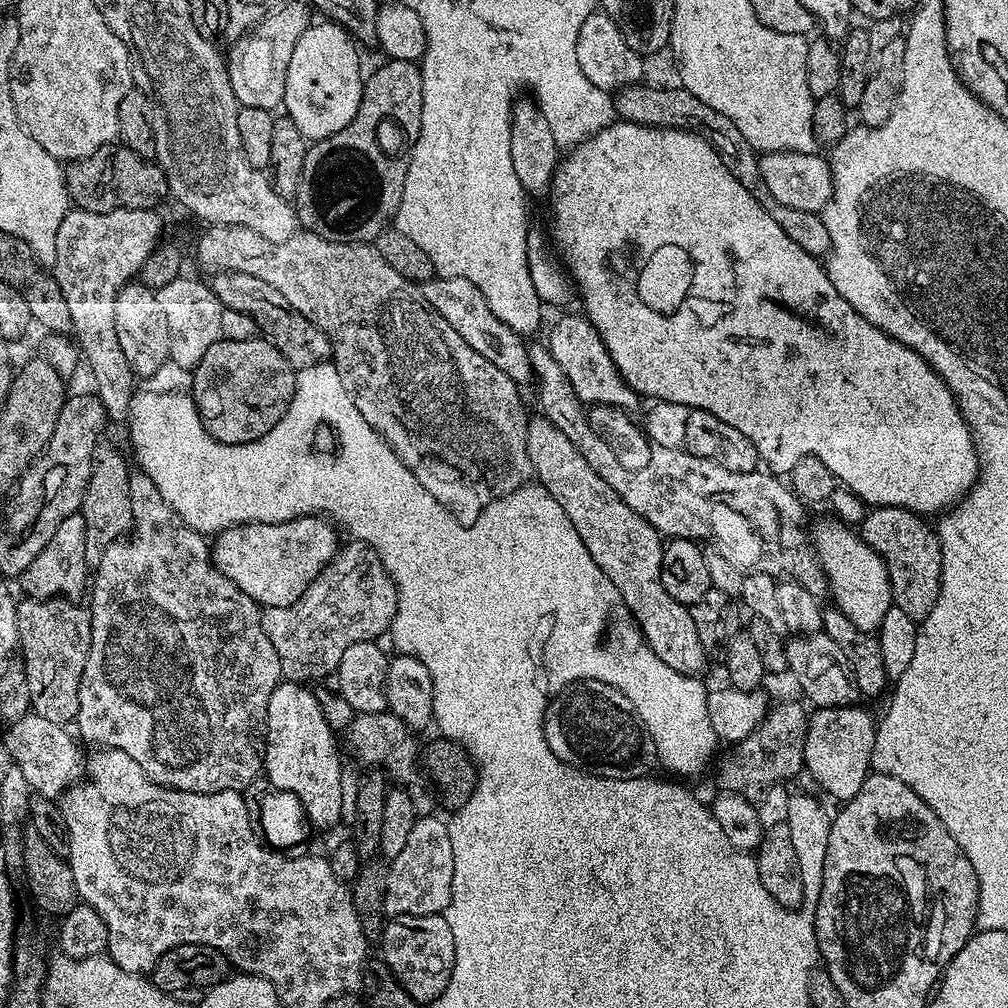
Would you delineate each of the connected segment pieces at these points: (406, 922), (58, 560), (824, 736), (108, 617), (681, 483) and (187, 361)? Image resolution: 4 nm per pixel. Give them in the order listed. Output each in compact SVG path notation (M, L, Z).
M443 915L435 916L394 916L385 923L378 943L384 951L382 963L392 971L396 981L416 1000L417 1005L427 1006L431 1000L438 998L442 990L446 990L446 982L450 982L450 974L454 966L454 934L450 934L450 926Z
M79 512L70 514L70 518L66 518L58 526L58 530L54 530L54 538L50 538L50 542L46 542L46 547L42 550L42 554L38 554L38 558L34 558L34 562L30 562L30 566L26 566L24 573L18 577L18 584L24 587L23 595L30 600L51 600L53 598L80 598L76 596L85 595L86 589L90 584L90 565L88 559L84 557L86 554L86 518Z
M855 704L816 708L809 715L806 745L803 747L804 768L826 792L847 795L860 789L870 774L877 723L874 716L872 718L860 707Z
M132 474L128 477L130 486L130 510L132 511L132 530L130 538L115 540L105 548L100 556L99 564L94 568L94 579L90 584L92 604L92 637L88 643L86 670L82 670L82 682L78 690L78 714L74 721L75 731L80 731L79 739L88 744L96 744L100 748L113 748L125 752L142 766L145 774L163 788L173 788L183 792L238 792L252 784L252 779L262 772L262 753L265 746L264 719L266 706L270 702L270 694L282 682L278 653L270 638L266 638L266 630L262 630L259 604L250 598L250 594L242 594L238 586L226 574L222 574L212 563L212 549L209 541L201 533L186 526L184 519L169 506L158 494L158 486L150 482L143 474Z
M533 343L528 349L528 356L532 359L532 370L538 380L540 376L539 411L574 444L582 458L586 458L586 462L590 462L599 476L624 499L626 506L646 518L646 522L650 522L650 526L654 526L661 537L704 542L709 536L713 540L709 541L723 552L726 562L730 562L730 566L741 573L761 572L767 576L787 578L806 586L806 590L810 590L810 594L817 598L828 592L828 579L820 569L815 547L810 543L806 528L800 525L804 520L804 512L800 509L802 501L785 481L784 484L780 481L783 479L779 475L767 470L726 470L726 466L718 466L706 458L698 458L683 448L656 448L654 452L654 445L645 436L643 427L639 423L628 424L624 417L627 415L616 406L600 406L593 411L596 413L592 420L600 427L600 436L596 436L591 422L584 417L585 409L572 392L562 366L554 362L547 347L543 343Z
M182 274L174 282L155 289L158 307L162 314L166 314L168 334L170 336L170 350L168 355L178 366L189 370L196 368L198 362L218 342L222 330L221 319L225 307L212 293L211 287L200 280L187 280L187 275Z

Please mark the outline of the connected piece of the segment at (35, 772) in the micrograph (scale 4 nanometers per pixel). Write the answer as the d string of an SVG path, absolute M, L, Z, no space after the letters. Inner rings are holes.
M35 714L26 715L18 722L7 725L4 744L8 747L8 760L22 770L29 789L37 796L51 800L64 795L86 772L86 756L76 749L73 733L63 724L49 722Z

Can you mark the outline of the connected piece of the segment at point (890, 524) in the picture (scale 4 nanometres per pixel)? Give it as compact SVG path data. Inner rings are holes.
M873 507L865 511L864 521L858 526L860 537L868 541L884 560L884 565L892 587L892 603L900 607L913 620L925 620L934 610L940 593L942 574L942 550L937 529L927 524L923 515L911 512L908 508Z

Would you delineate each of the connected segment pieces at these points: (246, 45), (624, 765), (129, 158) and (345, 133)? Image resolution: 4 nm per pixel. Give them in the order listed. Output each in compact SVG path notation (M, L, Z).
M286 2L282 7L272 9L251 32L240 37L235 45L236 52L227 53L226 67L230 86L241 108L272 112L283 105L290 57L294 54L294 46L298 46L298 38L302 38L302 34L310 26L310 8L307 3L304 4Z
M586 680L583 682L577 682L568 685L563 692L558 696L552 697L548 709L544 712L544 737L546 742L550 746L550 750L556 755L562 762L566 762L572 768L581 768L584 772L592 772L595 776L605 776L606 778L638 778L639 776L647 777L648 772L652 767L657 767L657 756L655 746L652 744L652 740L649 735L645 733L644 725L640 723L640 719L636 714L635 709L632 707L631 702L624 697L617 688L611 688L608 684L603 684L597 680Z
M113 142L94 150L81 160L73 160L64 168L64 185L68 191L68 199L77 208L84 208L87 212L109 212L125 208L126 210L142 210L143 208L155 209L169 195L168 183L164 171L160 169L155 159L143 160L134 154L122 142Z
M389 60L383 61L381 68L376 68L372 73L367 73L362 84L358 110L354 118L338 134L330 134L326 138L309 143L306 162L302 166L302 178L294 197L296 219L299 227L306 232L312 232L316 236L326 238L330 242L346 242L347 244L372 244L395 221L396 211L402 202L402 186L406 182L406 170L410 155L410 138L415 137L420 131L420 115L422 114L422 74L420 65L415 60Z

